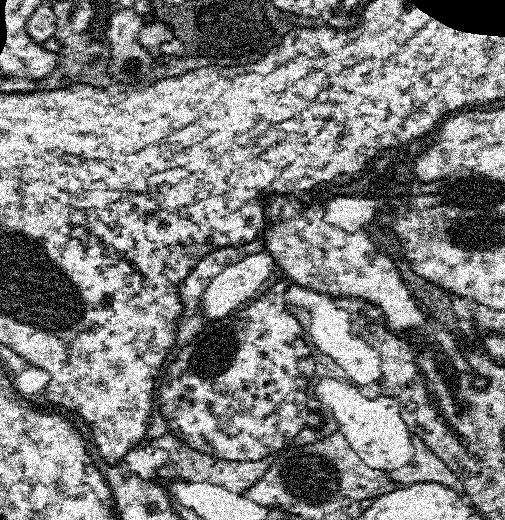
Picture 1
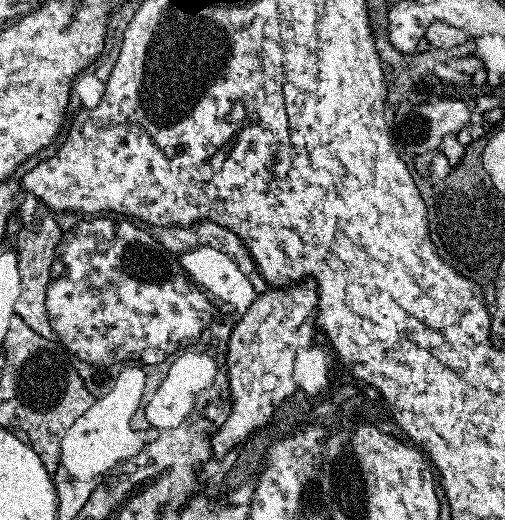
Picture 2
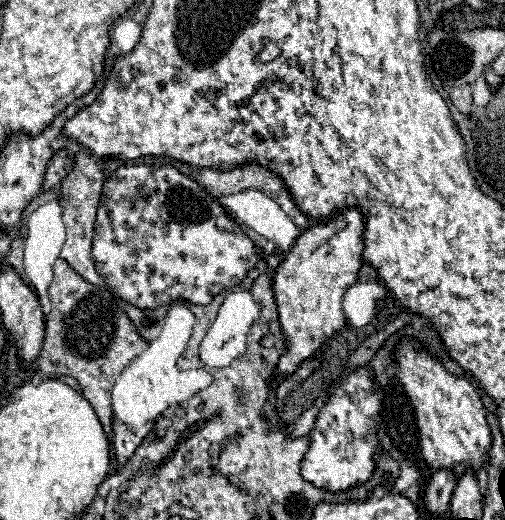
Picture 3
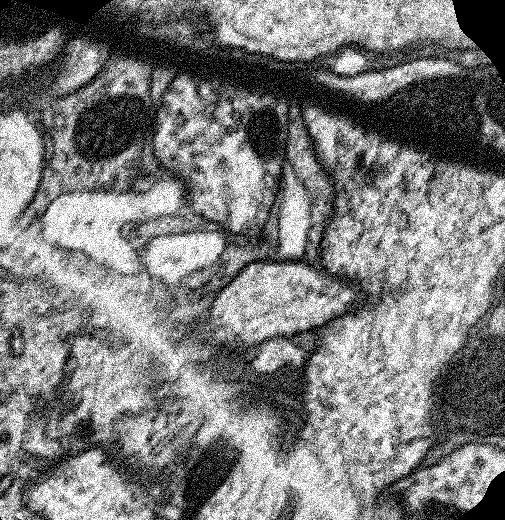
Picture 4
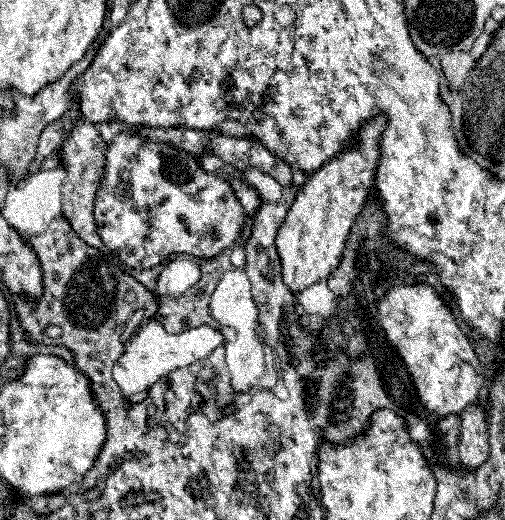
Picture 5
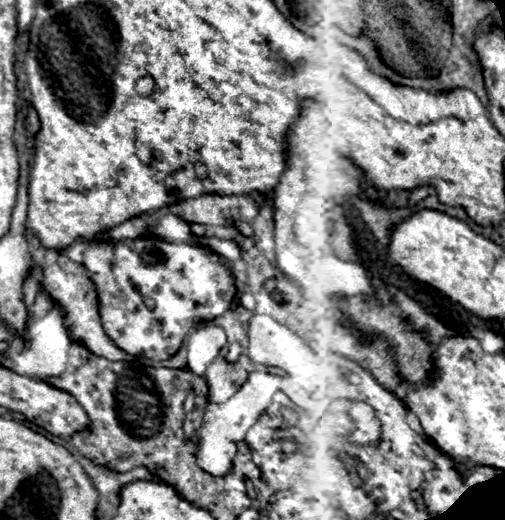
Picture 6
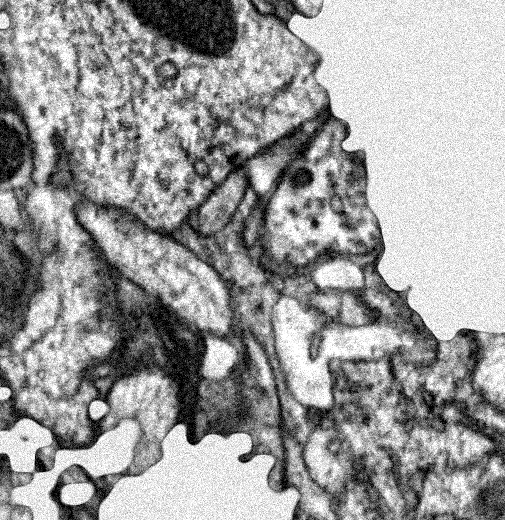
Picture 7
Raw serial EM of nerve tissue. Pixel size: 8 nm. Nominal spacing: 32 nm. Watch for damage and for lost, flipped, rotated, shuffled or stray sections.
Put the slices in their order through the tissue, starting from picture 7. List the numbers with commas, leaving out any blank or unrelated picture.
7, 6, 5, 4, 3, 2, 1

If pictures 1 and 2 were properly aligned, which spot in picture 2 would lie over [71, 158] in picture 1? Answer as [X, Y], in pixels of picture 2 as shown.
[314, 89]

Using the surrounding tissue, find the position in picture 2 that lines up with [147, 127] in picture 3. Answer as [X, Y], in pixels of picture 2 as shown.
[107, 183]

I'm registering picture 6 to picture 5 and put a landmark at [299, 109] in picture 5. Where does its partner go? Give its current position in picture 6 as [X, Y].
[233, 143]

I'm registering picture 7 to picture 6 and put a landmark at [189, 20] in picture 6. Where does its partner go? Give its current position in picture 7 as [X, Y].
[87, 67]

